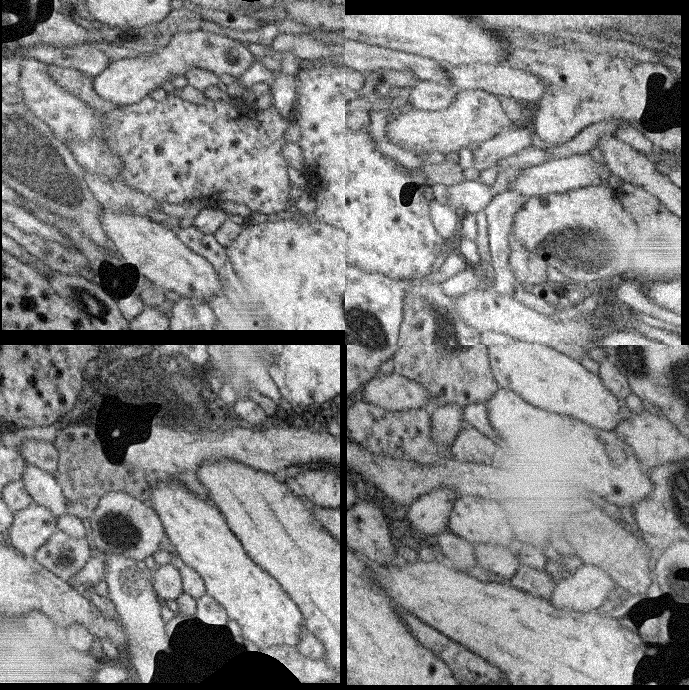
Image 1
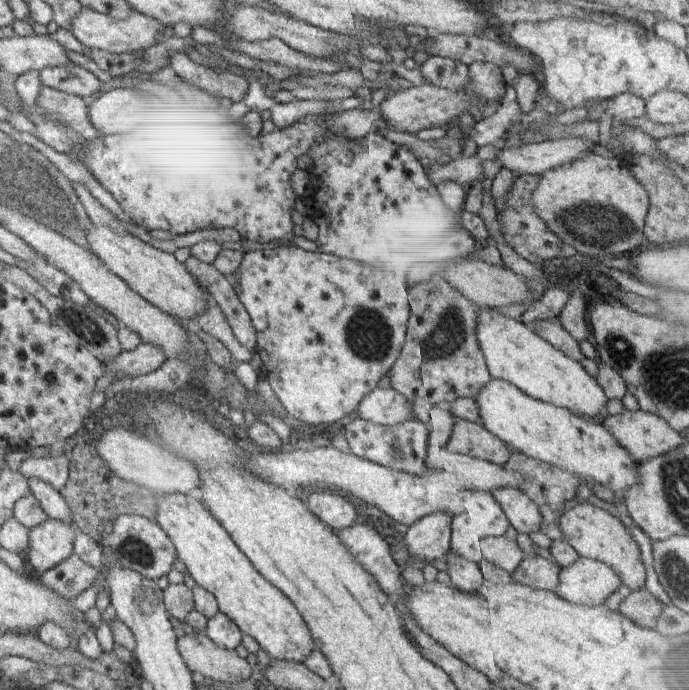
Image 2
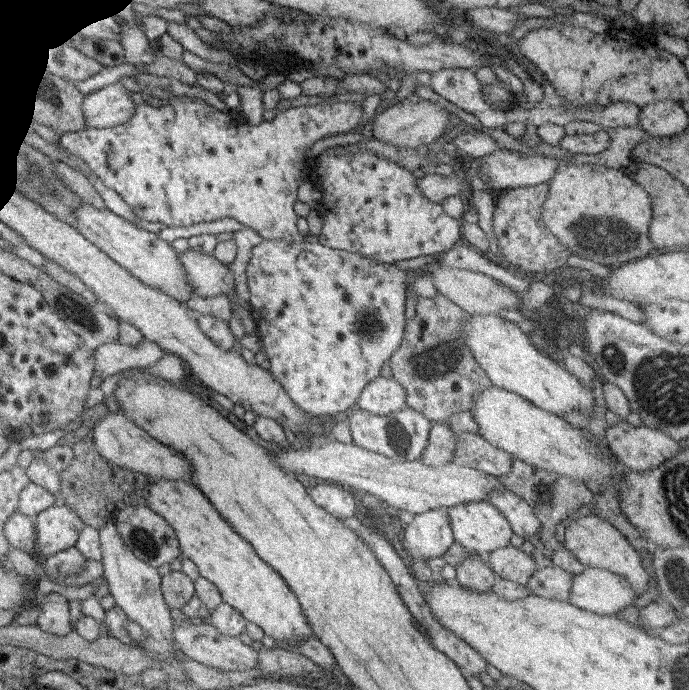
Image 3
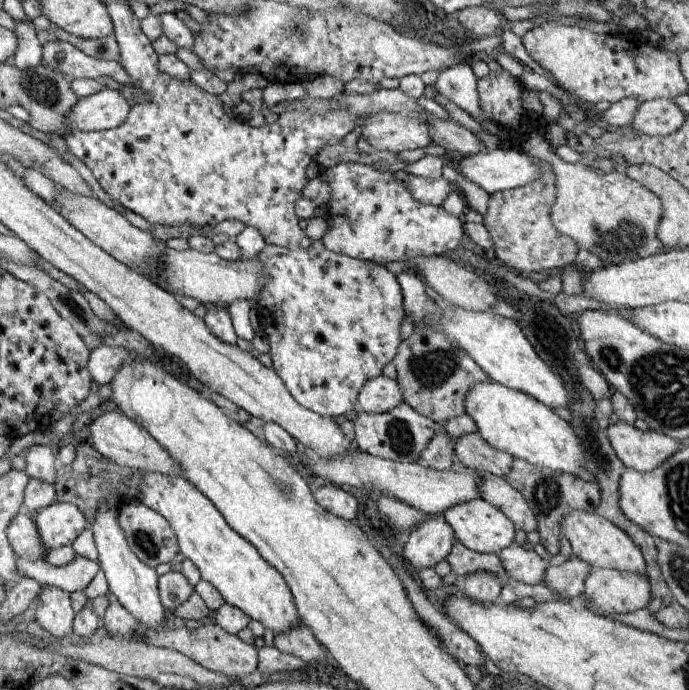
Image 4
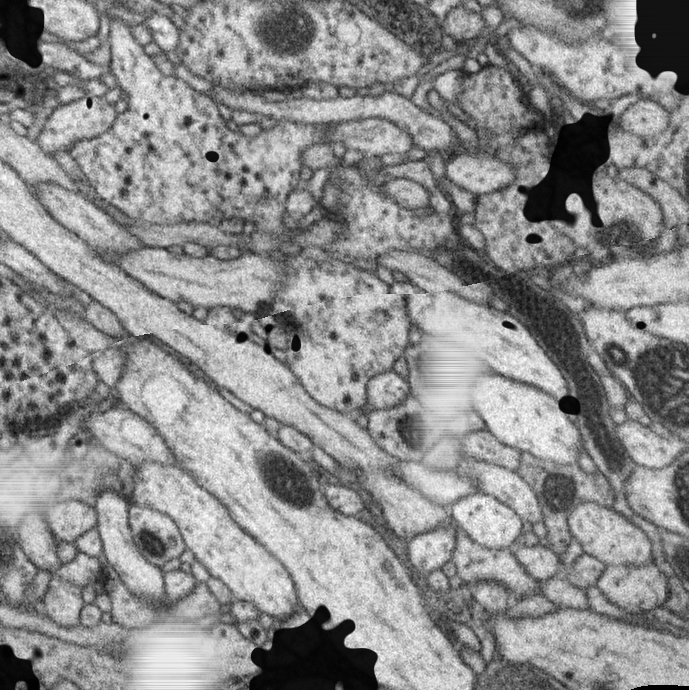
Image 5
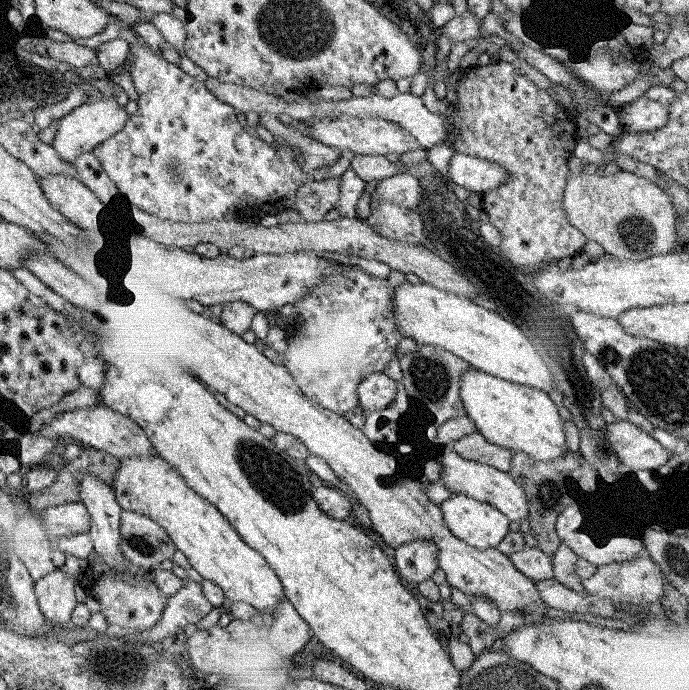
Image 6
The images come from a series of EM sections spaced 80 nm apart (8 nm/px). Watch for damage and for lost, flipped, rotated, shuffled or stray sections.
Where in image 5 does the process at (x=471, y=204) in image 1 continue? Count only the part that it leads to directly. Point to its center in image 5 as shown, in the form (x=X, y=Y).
(x=409, y=194)

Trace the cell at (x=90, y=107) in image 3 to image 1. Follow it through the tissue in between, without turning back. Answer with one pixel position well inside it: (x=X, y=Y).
(x=126, y=82)

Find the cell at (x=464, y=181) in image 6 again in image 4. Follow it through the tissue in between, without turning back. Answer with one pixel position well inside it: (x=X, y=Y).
(x=504, y=170)

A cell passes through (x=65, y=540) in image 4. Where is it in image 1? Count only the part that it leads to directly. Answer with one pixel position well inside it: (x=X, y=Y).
(x=31, y=528)

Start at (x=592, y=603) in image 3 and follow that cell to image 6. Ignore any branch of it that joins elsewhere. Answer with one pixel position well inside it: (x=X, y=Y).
(x=632, y=585)

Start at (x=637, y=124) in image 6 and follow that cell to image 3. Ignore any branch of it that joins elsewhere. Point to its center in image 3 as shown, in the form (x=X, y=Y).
(x=666, y=119)

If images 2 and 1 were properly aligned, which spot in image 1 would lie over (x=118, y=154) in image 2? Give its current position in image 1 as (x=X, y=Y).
(x=118, y=128)

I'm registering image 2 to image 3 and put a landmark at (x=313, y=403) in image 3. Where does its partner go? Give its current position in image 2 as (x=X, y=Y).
(x=315, y=414)

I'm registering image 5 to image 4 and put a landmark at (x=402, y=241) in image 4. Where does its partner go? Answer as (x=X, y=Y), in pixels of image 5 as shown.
(x=394, y=243)

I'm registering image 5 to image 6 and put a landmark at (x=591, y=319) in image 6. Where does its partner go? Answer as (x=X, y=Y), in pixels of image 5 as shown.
(x=599, y=317)

